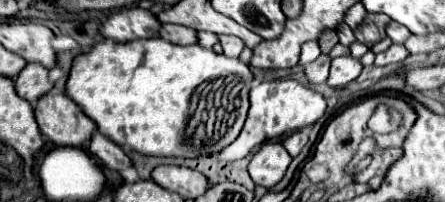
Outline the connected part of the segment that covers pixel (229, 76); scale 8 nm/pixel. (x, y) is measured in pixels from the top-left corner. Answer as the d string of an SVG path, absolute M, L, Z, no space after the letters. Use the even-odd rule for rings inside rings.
M138 39L132 43L108 43L100 41L90 53L82 53L74 59L66 95L74 99L80 109L98 125L98 131L118 143L144 155L160 157L200 157L208 151L218 153L230 145L240 129L248 111L248 91L252 83L252 71L240 59L218 55L212 49L200 45L172 45L164 39ZM198 85L204 85L204 107L192 105L192 95Z

